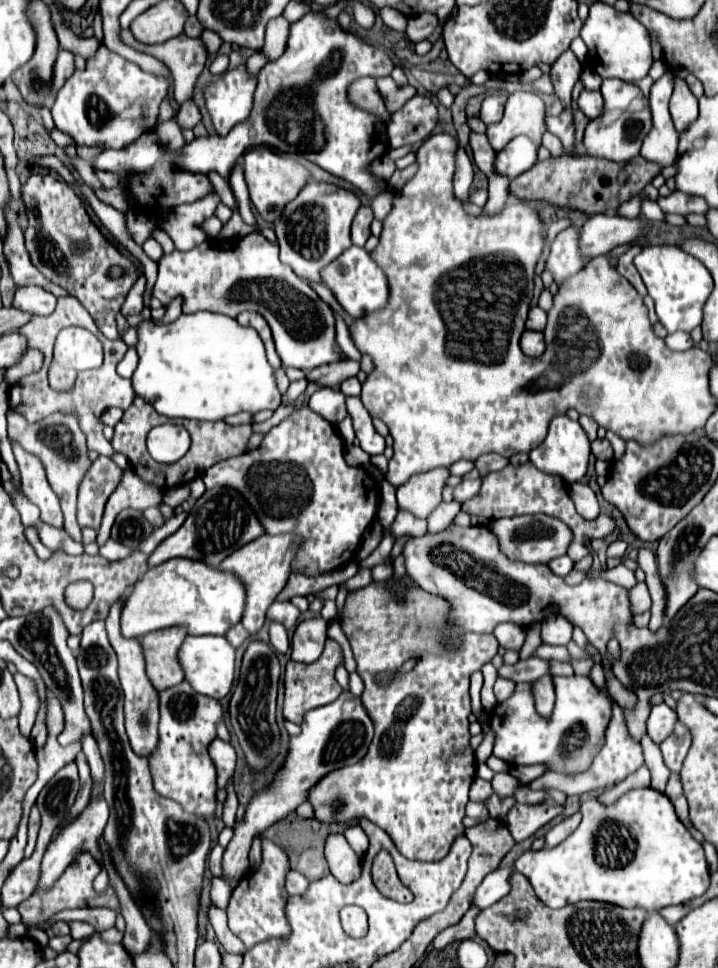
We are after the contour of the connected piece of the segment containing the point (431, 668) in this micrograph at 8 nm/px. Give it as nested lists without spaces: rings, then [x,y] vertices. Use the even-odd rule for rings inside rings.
[[[372,582],[370,586],[362,588],[362,590],[354,590],[348,594],[346,598],[346,604],[344,604],[344,614],[342,614],[342,628],[352,644],[352,650],[354,650],[354,658],[356,658],[356,664],[358,664],[358,674],[360,678],[364,680],[364,694],[362,694],[362,704],[370,716],[370,720],[374,722],[374,728],[376,728],[376,734],[374,734],[374,740],[368,748],[368,754],[354,766],[344,766],[344,768],[338,768],[338,770],[332,770],[328,772],[324,778],[318,780],[316,786],[310,788],[308,792],[308,802],[312,804],[314,808],[314,818],[318,822],[324,822],[324,824],[348,824],[350,820],[360,820],[360,818],[368,818],[370,822],[378,824],[382,830],[386,830],[390,834],[390,838],[394,840],[394,844],[398,846],[398,850],[410,858],[410,860],[442,860],[446,856],[446,852],[452,848],[452,842],[464,834],[464,808],[466,808],[466,802],[468,802],[468,792],[470,792],[470,784],[474,780],[474,774],[476,774],[476,758],[474,754],[470,752],[468,748],[468,742],[470,742],[470,732],[468,732],[468,716],[470,716],[470,694],[468,694],[468,686],[470,686],[470,674],[474,670],[480,670],[488,660],[492,660],[498,652],[498,642],[492,634],[480,634],[480,633],[465,633],[462,636],[462,642],[460,646],[456,648],[450,648],[445,641],[447,636],[445,630],[447,629],[447,620],[450,614],[450,604],[444,600],[444,598],[438,598],[434,594],[428,594],[428,592],[408,592],[406,594],[406,602],[404,604],[398,604],[394,594],[392,592],[386,592],[386,586],[384,582]],[[408,658],[418,658],[418,664],[412,672],[408,674],[398,674],[392,678],[392,682],[386,682],[386,684],[380,684],[376,678],[380,672],[386,672],[386,670],[398,670],[398,666],[402,666]]]

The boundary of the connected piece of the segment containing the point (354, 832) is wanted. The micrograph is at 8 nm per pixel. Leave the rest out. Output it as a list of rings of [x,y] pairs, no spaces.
[[[358,825],[351,826],[343,833],[347,842],[354,848],[354,852],[358,856],[364,856],[364,852],[368,850],[368,837]]]

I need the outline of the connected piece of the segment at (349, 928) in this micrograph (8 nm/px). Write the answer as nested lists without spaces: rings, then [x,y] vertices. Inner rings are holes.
[[[348,906],[340,912],[340,920],[344,930],[350,936],[364,936],[368,932],[368,922],[366,922],[366,912],[358,906]]]

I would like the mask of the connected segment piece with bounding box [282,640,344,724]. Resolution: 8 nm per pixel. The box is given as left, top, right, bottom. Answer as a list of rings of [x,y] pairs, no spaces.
[[[326,640],[326,648],[324,648],[322,656],[316,662],[312,662],[312,664],[300,664],[300,662],[290,660],[286,664],[286,674],[284,674],[284,688],[286,688],[284,710],[282,710],[284,718],[290,720],[290,722],[294,722],[294,724],[300,724],[302,716],[308,710],[334,702],[342,694],[342,688],[340,688],[340,684],[334,678],[336,668],[342,662],[344,662],[344,658],[342,658],[342,646],[338,642],[334,642],[334,640]]]

